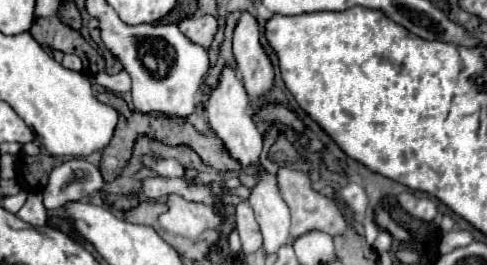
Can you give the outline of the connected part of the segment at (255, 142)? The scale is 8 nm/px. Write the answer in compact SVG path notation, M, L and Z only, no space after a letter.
M231 68L223 70L223 78L221 78L219 86L211 92L211 98L207 104L207 120L209 120L211 128L217 132L217 136L227 144L227 150L231 152L231 156L235 156L235 160L239 160L245 168L257 164L261 148L263 148L263 136L259 134L259 128L255 126L255 122L251 118L249 96L247 96L241 80L237 78L235 70L231 70Z

